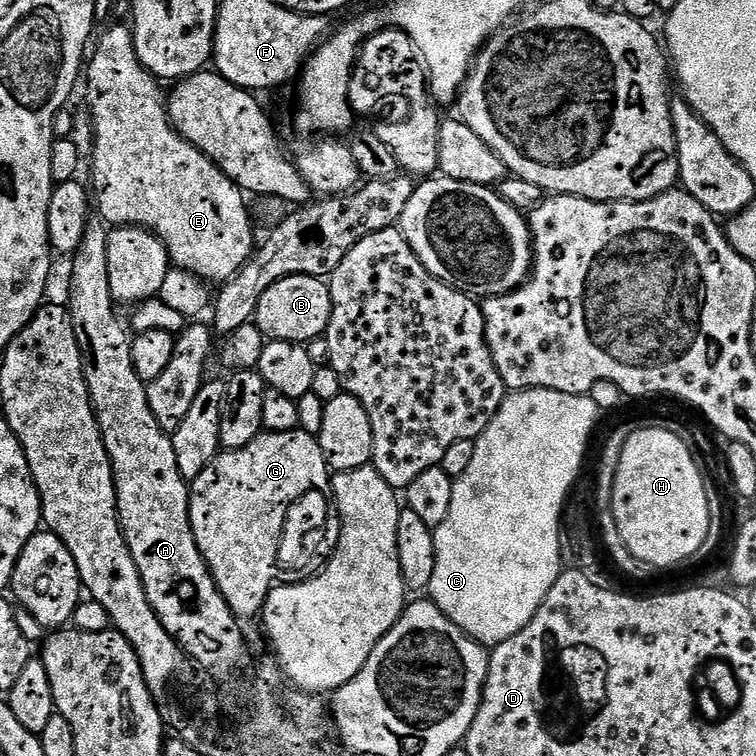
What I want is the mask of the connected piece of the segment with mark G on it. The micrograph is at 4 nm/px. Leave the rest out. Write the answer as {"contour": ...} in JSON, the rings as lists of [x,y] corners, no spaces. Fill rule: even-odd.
{"contour":[[[299,430],[294,432],[265,432],[261,431],[259,436],[254,437],[246,446],[241,448],[234,448],[231,450],[221,451],[220,455],[215,456],[212,461],[206,466],[206,470],[202,470],[202,474],[198,474],[198,478],[191,481],[190,491],[188,494],[188,513],[190,514],[190,522],[194,530],[194,538],[198,542],[198,550],[202,554],[202,558],[206,562],[206,566],[212,572],[214,582],[218,586],[218,590],[226,602],[230,606],[230,610],[238,618],[245,618],[244,616],[259,617],[264,611],[264,603],[266,598],[273,590],[277,583],[276,570],[278,571],[277,560],[279,558],[280,541],[286,536],[287,512],[290,506],[294,503],[303,501],[307,492],[312,492],[315,488],[327,489],[330,484],[330,469],[326,458],[322,454],[322,446],[319,439],[312,436],[308,432],[301,432]]]}

